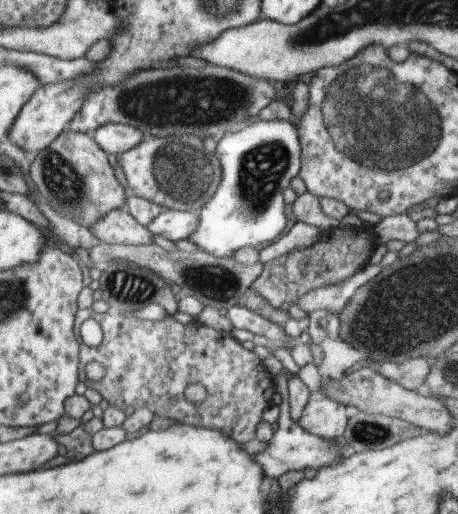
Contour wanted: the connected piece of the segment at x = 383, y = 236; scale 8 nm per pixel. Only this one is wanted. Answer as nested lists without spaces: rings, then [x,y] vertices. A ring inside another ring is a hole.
[[[405,213],[383,218],[379,224],[374,225],[373,231],[380,244],[391,240],[404,241],[404,243],[413,242],[419,237],[416,223],[411,221]]]

